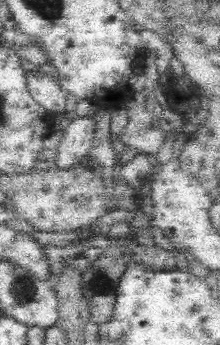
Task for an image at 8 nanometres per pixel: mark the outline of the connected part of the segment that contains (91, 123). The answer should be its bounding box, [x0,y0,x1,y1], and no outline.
[57,113,97,168]

